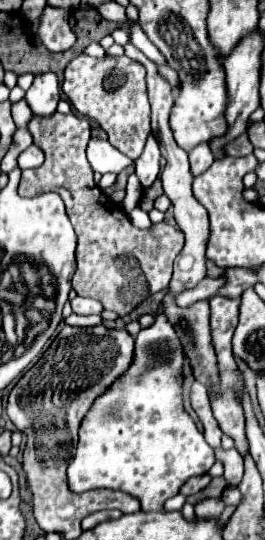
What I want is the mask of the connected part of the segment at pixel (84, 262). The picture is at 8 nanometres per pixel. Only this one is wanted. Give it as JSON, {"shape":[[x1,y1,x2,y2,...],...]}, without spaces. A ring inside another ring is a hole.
{"shape":[[53,113,47,117,33,115,29,125,33,143,45,153,45,163,37,169,25,169,19,183,21,197,35,197,39,193,57,191,59,187,71,193,67,215,77,231,77,271,73,289,83,297,97,299,105,309,117,315,131,313,143,299,169,287,173,261,179,255,185,237,179,227,169,223,153,225,151,231,133,227,129,217,115,205,95,183,93,171,85,157,85,147,91,139,89,121,73,113]]}

